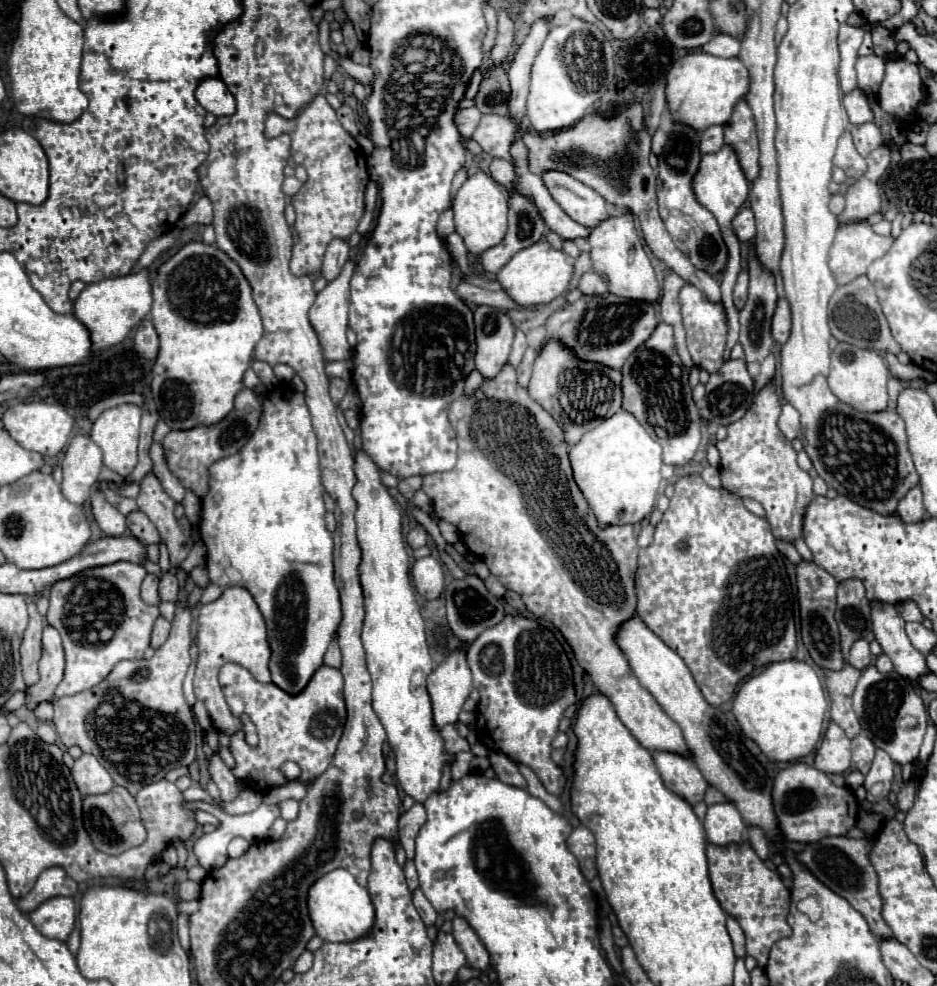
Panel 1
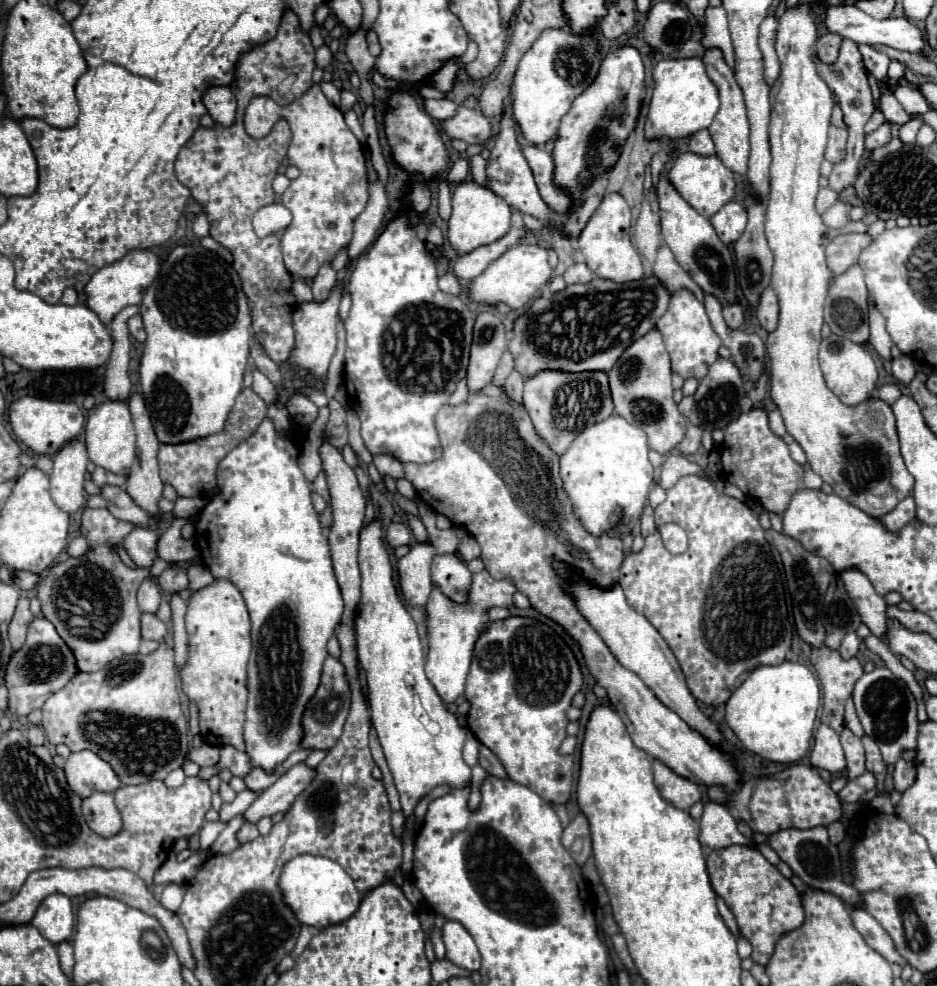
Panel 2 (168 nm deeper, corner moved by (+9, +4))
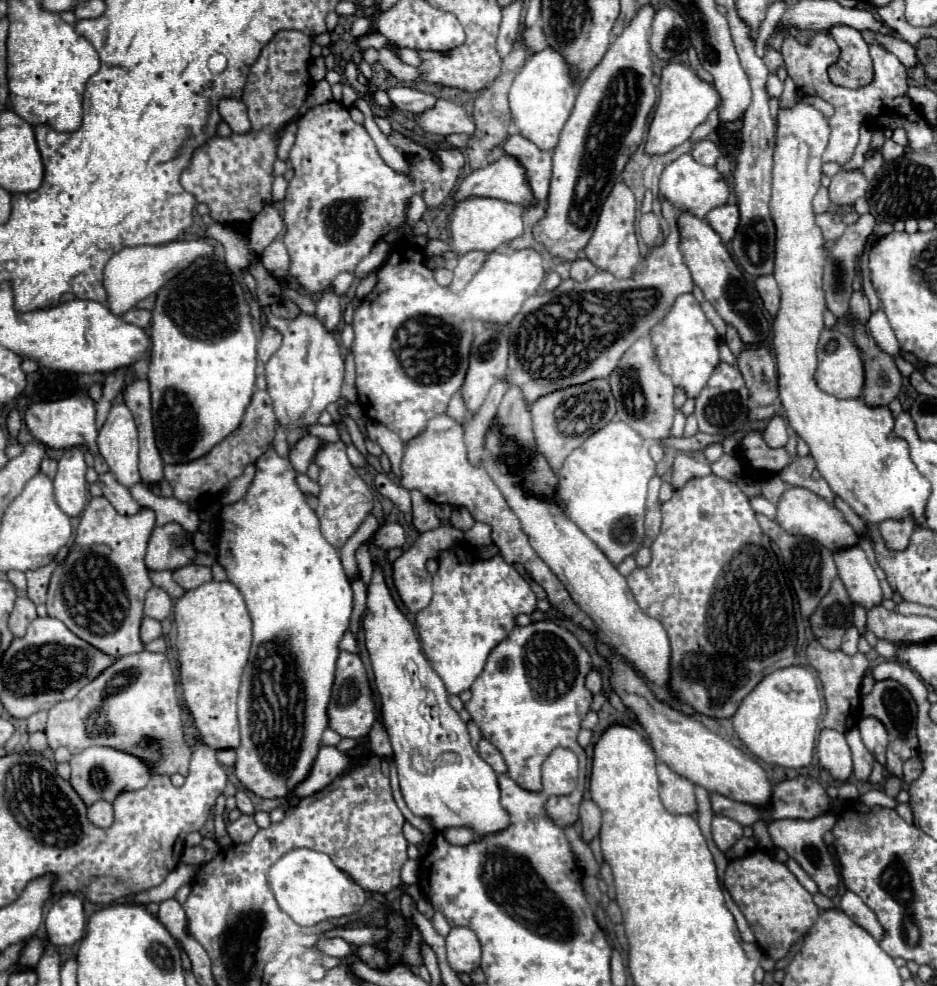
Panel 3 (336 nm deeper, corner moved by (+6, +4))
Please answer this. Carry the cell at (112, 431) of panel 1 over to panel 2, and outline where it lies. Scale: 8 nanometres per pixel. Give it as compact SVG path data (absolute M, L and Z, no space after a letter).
M107 400L89 414L87 426L85 426L85 446L95 466L101 466L117 476L129 474L129 468L135 460L135 430L133 430L127 402Z

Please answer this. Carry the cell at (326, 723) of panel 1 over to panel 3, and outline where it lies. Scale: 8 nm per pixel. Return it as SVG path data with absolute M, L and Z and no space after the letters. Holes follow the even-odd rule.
M340 652L338 662L336 662L336 678L334 678L334 686L332 686L332 698L328 704L328 726L334 732L338 732L342 738L360 740L370 732L372 722L374 722L374 700L372 700L366 668L358 654ZM338 688L340 688L340 698L338 698Z

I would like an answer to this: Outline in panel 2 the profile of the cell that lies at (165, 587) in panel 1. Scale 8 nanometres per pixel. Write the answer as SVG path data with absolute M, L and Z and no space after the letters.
M165 570L161 576L159 576L159 586L165 590L165 592L179 592L183 588L189 588L189 578L187 578L187 572L185 570Z

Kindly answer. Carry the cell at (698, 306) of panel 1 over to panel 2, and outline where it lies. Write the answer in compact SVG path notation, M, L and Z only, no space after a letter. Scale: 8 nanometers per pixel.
M677 290L673 294L673 302L669 304L669 310L657 322L657 328L671 356L673 372L685 380L687 378L703 380L709 366L717 360L717 350L721 346L721 338L713 332L713 326L705 314L705 306L689 290Z

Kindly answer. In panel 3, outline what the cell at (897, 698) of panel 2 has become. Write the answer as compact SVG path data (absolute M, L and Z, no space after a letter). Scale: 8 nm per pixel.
M878 680L874 682L874 688L870 694L862 696L862 716L864 718L876 718L884 724L886 732L888 732L888 750L886 750L886 770L894 776L902 778L902 764L912 758L918 756L918 736L916 736L916 702L912 698L912 694L908 692L908 688L904 688L900 682L896 680Z

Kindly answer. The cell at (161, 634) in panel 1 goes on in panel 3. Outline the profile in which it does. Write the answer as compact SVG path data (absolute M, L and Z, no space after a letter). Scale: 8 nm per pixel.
M144 618L142 620L142 630L140 630L140 638L144 644L156 640L156 638L162 638L162 626L158 620L152 620L152 618Z

